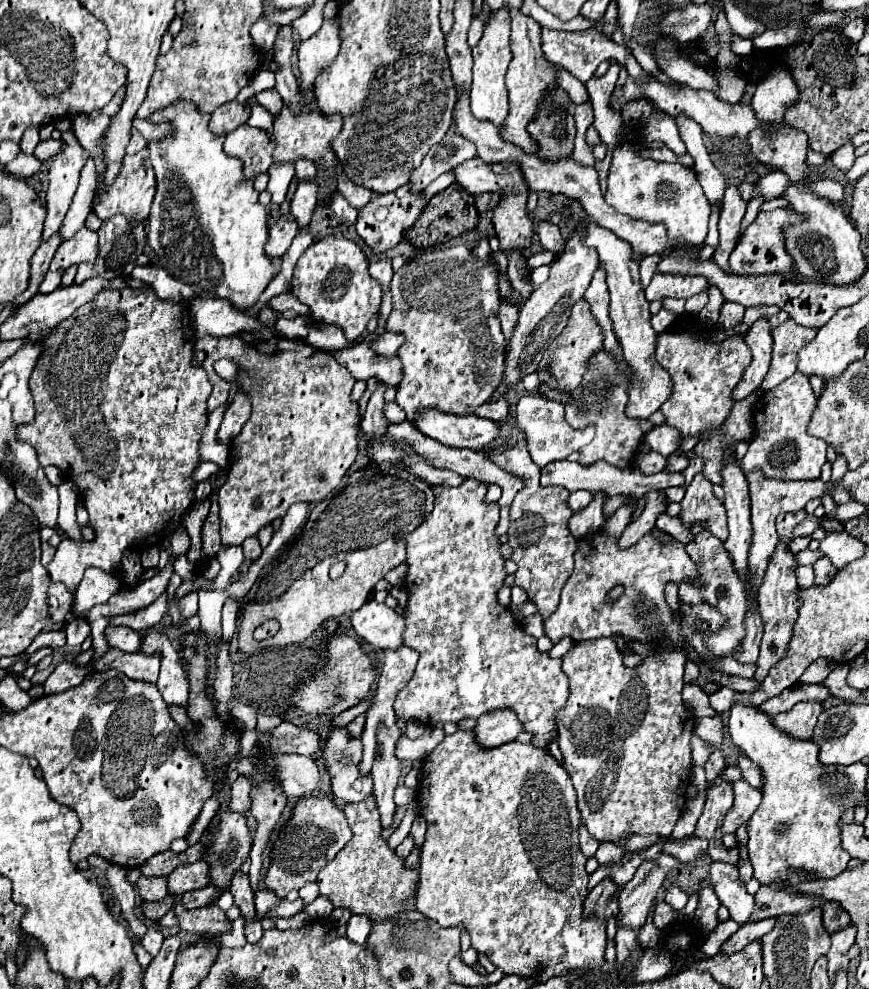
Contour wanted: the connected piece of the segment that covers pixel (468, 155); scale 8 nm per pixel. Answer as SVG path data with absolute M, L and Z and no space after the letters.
M449 131L441 143L437 143L429 153L427 159L423 159L421 167L417 167L409 179L415 191L423 191L431 181L435 181L441 173L447 173L455 169L459 163L473 159L477 155L477 147Z

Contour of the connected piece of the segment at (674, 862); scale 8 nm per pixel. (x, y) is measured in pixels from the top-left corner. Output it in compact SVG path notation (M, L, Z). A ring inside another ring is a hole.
M659 851L653 861L643 861L635 871L635 877L623 887L619 895L621 913L617 917L617 925L637 931L645 923L657 891L663 887L663 881L681 865L683 863L677 857L663 851Z

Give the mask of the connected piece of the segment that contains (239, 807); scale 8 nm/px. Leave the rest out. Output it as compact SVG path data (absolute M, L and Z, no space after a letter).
M237 777L233 787L231 787L231 811L239 811L239 813L247 813L249 811L249 791L251 791L251 783L247 777Z

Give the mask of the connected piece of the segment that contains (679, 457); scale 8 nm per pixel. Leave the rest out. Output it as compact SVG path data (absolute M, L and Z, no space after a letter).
M677 453L667 459L667 471L685 471L689 465L689 459L683 453Z

